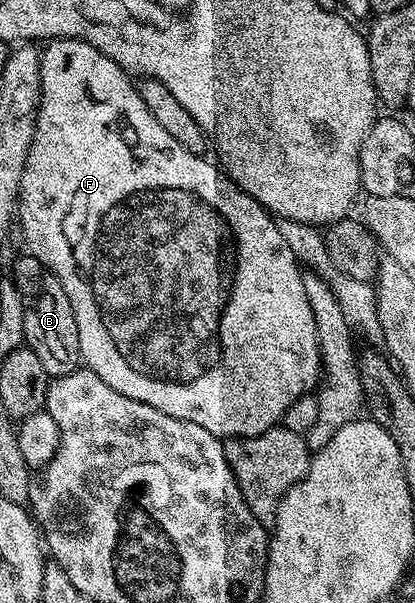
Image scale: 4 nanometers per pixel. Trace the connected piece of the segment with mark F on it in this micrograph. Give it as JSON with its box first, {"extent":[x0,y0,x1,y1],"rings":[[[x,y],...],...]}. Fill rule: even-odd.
{"extent":[17,38,321,438],"rings":[[[62,38],[50,41],[42,49],[39,57],[39,110],[35,113],[35,133],[19,183],[17,228],[23,231],[26,251],[37,257],[58,278],[73,306],[82,363],[113,386],[113,390],[137,402],[145,402],[178,420],[197,422],[197,426],[205,426],[209,434],[220,438],[256,436],[276,427],[282,421],[285,410],[320,383],[321,352],[319,356],[319,332],[315,329],[317,317],[309,306],[309,298],[305,298],[301,265],[280,234],[278,223],[262,204],[235,187],[235,181],[212,164],[203,156],[189,154],[185,146],[178,144],[161,127],[161,122],[153,118],[149,106],[145,106],[139,97],[132,77],[117,66],[117,62],[105,58],[101,50],[88,48],[83,40]]]}

